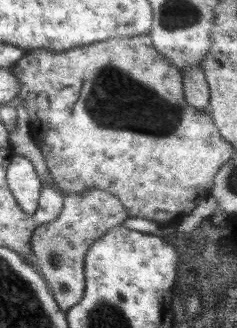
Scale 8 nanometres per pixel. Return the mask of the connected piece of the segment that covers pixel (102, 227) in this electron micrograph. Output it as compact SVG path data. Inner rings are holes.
M92 188L82 194L66 192L63 208L56 220L36 227L30 240L32 264L46 280L61 311L67 311L82 300L85 289L84 260L92 243L111 228L124 223L128 217L116 196L100 188Z

